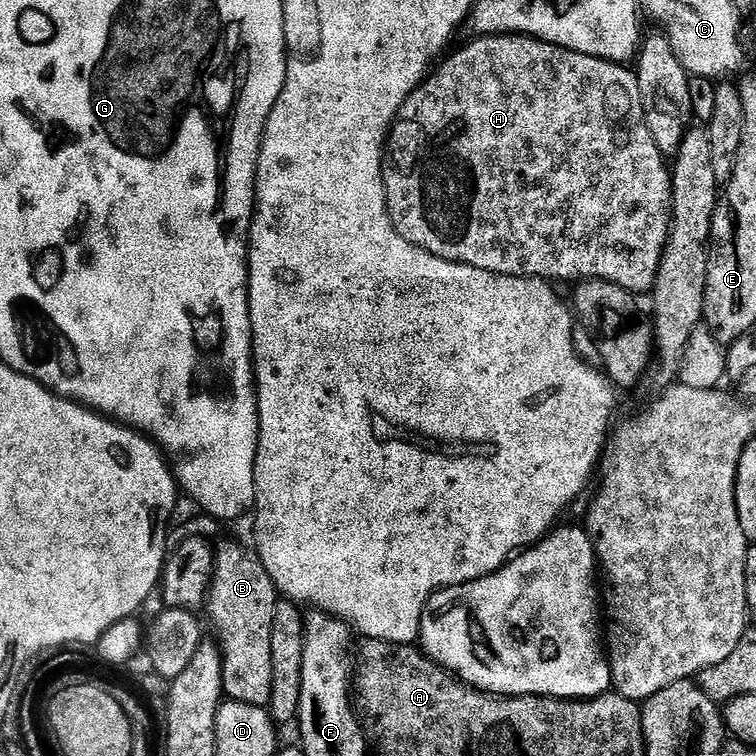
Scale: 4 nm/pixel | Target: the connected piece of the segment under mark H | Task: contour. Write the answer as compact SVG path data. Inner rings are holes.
M519 34L481 36L471 42L473 44L458 49L436 73L433 71L415 92L410 93L406 103L401 106L396 119L392 121L384 153L384 189L388 192L388 213L392 219L392 225L398 230L398 234L402 234L402 238L406 238L406 242L424 248L438 258L449 260L451 264L469 264L499 276L530 276L549 282L557 282L556 280L572 280L571 282L605 280L606 282L614 282L633 294L651 293L656 282L656 275L660 270L660 262L664 257L664 248L668 245L668 235L672 230L672 174L669 165L666 163L666 157L658 150L658 146L646 126L642 94L638 90L638 78L635 71L623 63L614 60L599 60L590 54L578 54L574 50L566 50L562 46L554 46L536 40L533 36Z

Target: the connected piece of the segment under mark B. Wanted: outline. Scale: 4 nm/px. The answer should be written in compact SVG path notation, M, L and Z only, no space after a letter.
M232 540L218 544L216 576L208 593L206 612L216 619L224 635L224 696L250 706L268 708L272 702L274 661L270 659L270 630L274 630L274 610L278 599L276 583L266 574L251 551Z

